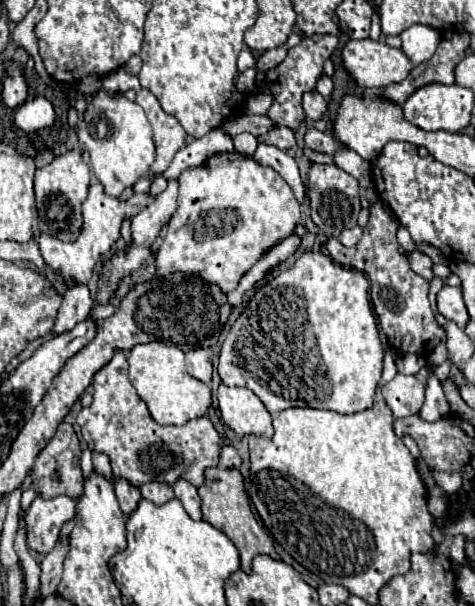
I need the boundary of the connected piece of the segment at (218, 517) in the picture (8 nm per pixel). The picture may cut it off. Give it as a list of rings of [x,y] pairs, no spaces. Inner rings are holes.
[[[221,467],[207,469],[205,483],[203,483],[203,487],[199,487],[199,497],[203,501],[203,505],[201,505],[203,519],[207,523],[211,523],[215,529],[221,529],[235,543],[235,547],[241,553],[241,569],[245,573],[251,573],[251,561],[255,555],[269,555],[273,559],[279,559],[279,555],[273,547],[271,535],[257,523],[257,519],[251,511],[249,497],[245,493],[243,477],[241,477],[239,469],[221,469]]]

